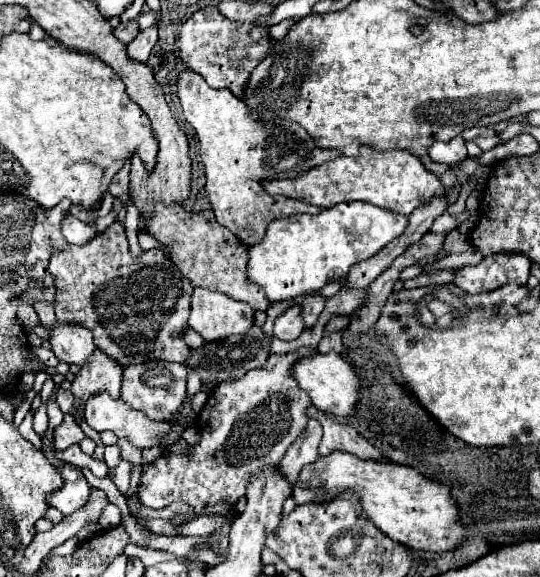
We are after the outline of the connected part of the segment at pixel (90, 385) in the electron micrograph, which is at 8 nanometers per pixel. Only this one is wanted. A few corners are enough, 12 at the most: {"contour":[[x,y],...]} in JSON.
{"contour":[[94,352],[72,382],[84,406],[100,392],[120,398],[122,368]]}

